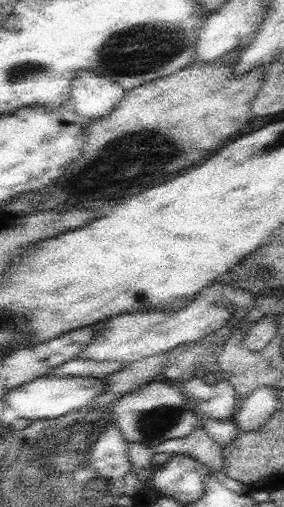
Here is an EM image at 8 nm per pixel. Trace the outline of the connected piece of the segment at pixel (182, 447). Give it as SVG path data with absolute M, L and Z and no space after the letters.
M199 425L191 435L181 437L178 439L171 439L153 449L154 454L170 453L185 453L191 455L193 459L199 463L203 463L205 467L209 467L213 474L224 471L225 458L223 458L223 450L225 448L222 444L216 443L203 428Z

